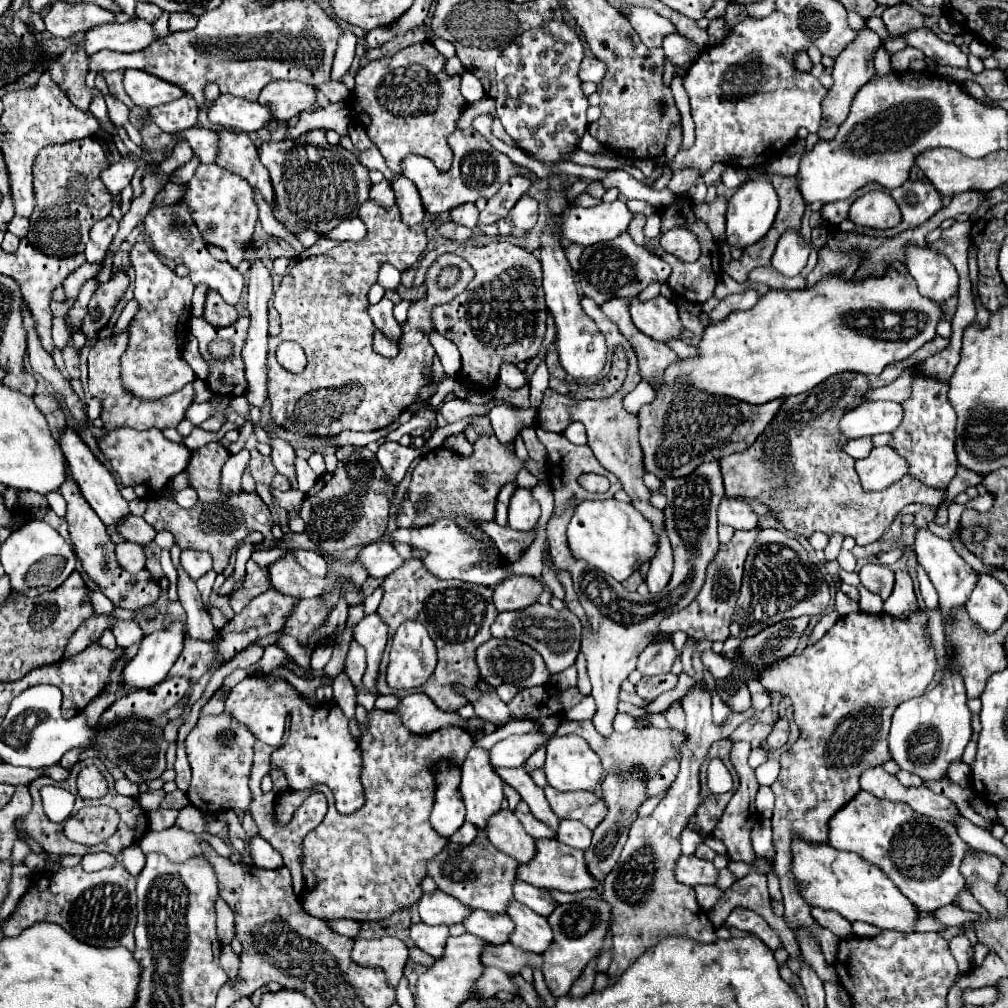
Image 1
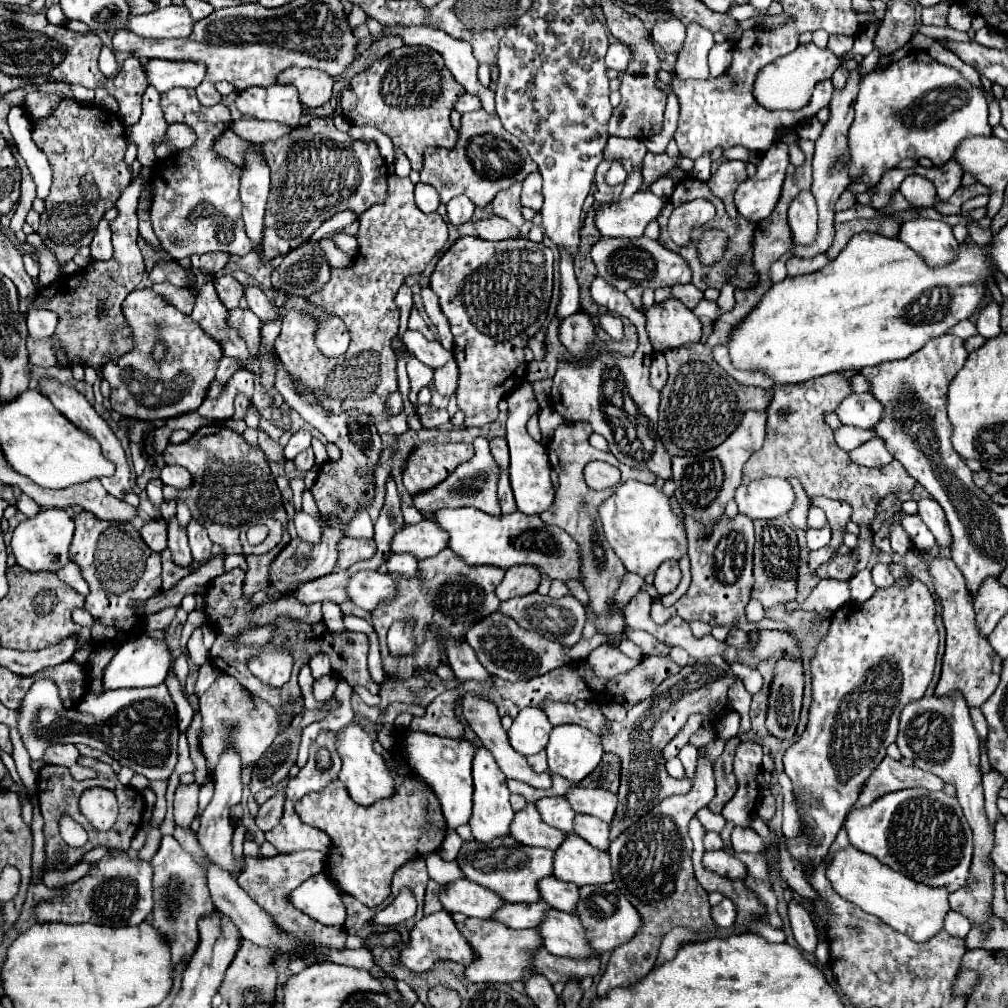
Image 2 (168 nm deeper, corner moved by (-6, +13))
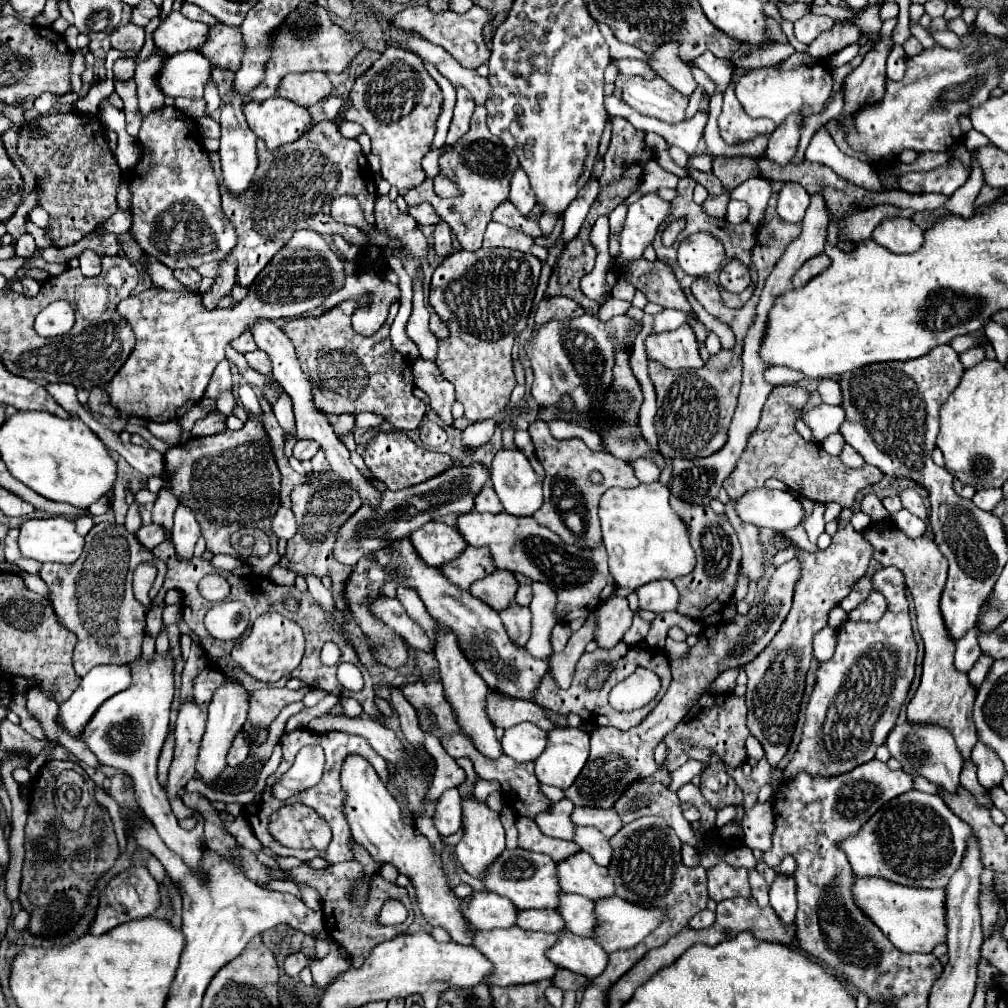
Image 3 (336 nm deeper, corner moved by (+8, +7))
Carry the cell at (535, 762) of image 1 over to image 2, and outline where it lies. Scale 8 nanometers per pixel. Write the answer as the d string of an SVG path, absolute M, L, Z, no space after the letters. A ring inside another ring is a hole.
M540 751L540 753L536 753L536 755L530 755L530 757L528 757L528 763L530 763L530 767L532 767L536 773L548 771L548 765L546 765L546 751Z

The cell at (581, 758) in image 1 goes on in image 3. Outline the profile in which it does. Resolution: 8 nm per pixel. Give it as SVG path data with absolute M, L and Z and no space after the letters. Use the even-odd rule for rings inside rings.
M574 727L552 729L548 733L548 745L544 753L534 761L538 781L568 789L580 775L588 759L588 749L586 731Z

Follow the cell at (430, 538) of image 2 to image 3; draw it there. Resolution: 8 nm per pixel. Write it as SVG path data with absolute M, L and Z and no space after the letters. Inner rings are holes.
M430 521L424 527L416 529L410 535L416 551L424 557L424 563L442 567L444 563L454 561L466 549L466 539L456 527L450 527L442 521Z

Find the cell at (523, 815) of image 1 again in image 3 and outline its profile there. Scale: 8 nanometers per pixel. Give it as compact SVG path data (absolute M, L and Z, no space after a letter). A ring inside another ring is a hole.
M562 799L560 803L552 803L552 811L544 811L544 815L536 817L536 823L544 835L556 837L556 839L574 839L574 823L570 821L570 815L574 811L574 805L568 799Z

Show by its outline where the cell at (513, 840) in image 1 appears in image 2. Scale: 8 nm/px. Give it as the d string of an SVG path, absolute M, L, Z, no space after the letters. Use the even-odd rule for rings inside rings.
M528 803L522 811L518 811L514 815L514 821L510 825L510 837L522 845L532 845L532 847L544 847L544 849L556 849L566 833L546 825L540 815L538 809Z

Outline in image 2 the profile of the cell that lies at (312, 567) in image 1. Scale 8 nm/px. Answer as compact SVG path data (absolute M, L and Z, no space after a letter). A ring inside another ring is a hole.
M302 511L296 513L296 515L294 515L294 525L296 525L298 537L300 537L302 541L312 543L312 545L316 545L316 543L320 541L322 529L320 529L320 525L318 525L310 515L306 515L306 513L302 513Z

